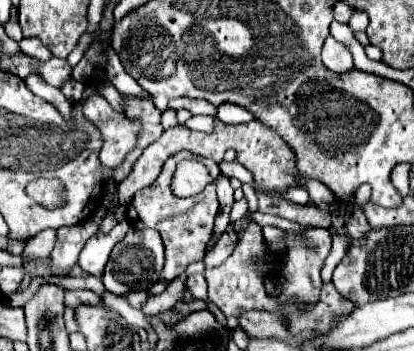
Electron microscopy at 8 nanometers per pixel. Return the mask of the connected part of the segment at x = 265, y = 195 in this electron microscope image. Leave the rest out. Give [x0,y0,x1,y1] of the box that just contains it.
[119,119,355,229]

